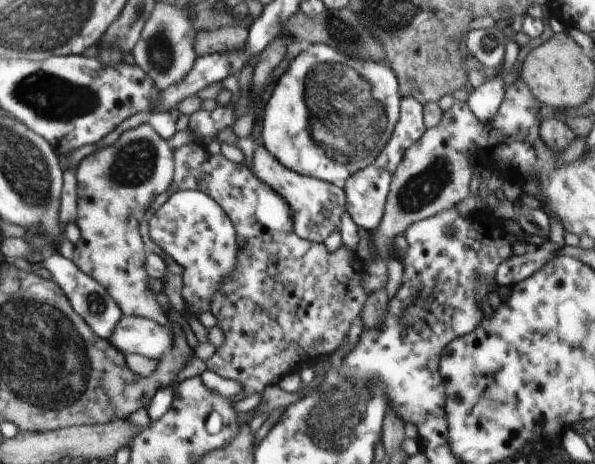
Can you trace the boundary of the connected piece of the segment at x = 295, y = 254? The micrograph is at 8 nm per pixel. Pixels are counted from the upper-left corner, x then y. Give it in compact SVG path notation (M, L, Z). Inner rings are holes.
M185 144L184 146L173 149L174 150L174 176L169 184L169 187L165 192L160 193L153 201L152 204L148 207L146 214L143 216L143 219L140 221L139 231L141 237L143 238L144 246L146 247L149 253L153 252L155 255L159 255L161 259L165 262L167 271L171 271L175 275L182 275L182 267L172 258L169 257L158 245L153 243L149 233L149 220L155 215L155 212L177 191L181 189L197 190L200 192L205 192L211 199L214 199L220 206L221 209L229 216L231 223L234 225L237 234L237 255L236 255L236 266L232 271L232 274L229 274L223 281L222 286L217 288L217 291L214 293L212 300L210 301L211 313L217 318L217 326L221 327L225 331L225 341L217 348L212 358L207 359L206 369L217 373L225 379L235 379L239 381L242 385L242 391L245 393L246 398L250 395L255 395L255 393L262 394L264 389L268 385L273 385L278 382L280 376L285 375L286 373L299 371L303 367L308 365L313 365L322 357L329 357L330 354L335 352L339 345L341 345L345 336L351 327L353 320L362 313L363 306L368 298L368 291L364 286L364 267L363 261L359 259L356 254L356 250L349 250L345 245L341 244L338 249L335 251L327 250L327 247L323 242L310 242L309 240L299 237L294 230L294 219L292 214L291 206L285 201L284 197L281 197L272 187L269 187L269 184L264 184L258 177L255 177L255 174L247 167L245 163L236 164L231 162L229 159L225 158L222 153L211 154L208 152L205 146L201 144Z

